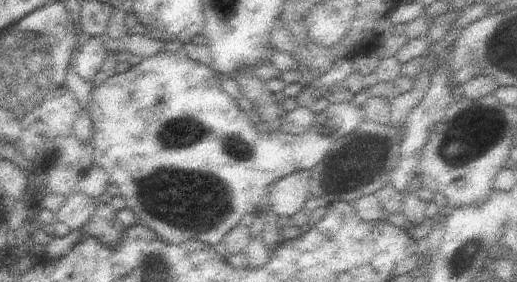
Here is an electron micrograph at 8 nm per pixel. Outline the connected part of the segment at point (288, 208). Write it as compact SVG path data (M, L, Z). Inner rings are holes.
M310 170L293 171L280 178L271 186L266 195L266 203L270 213L276 217L279 215L293 216L302 208L309 198Z

